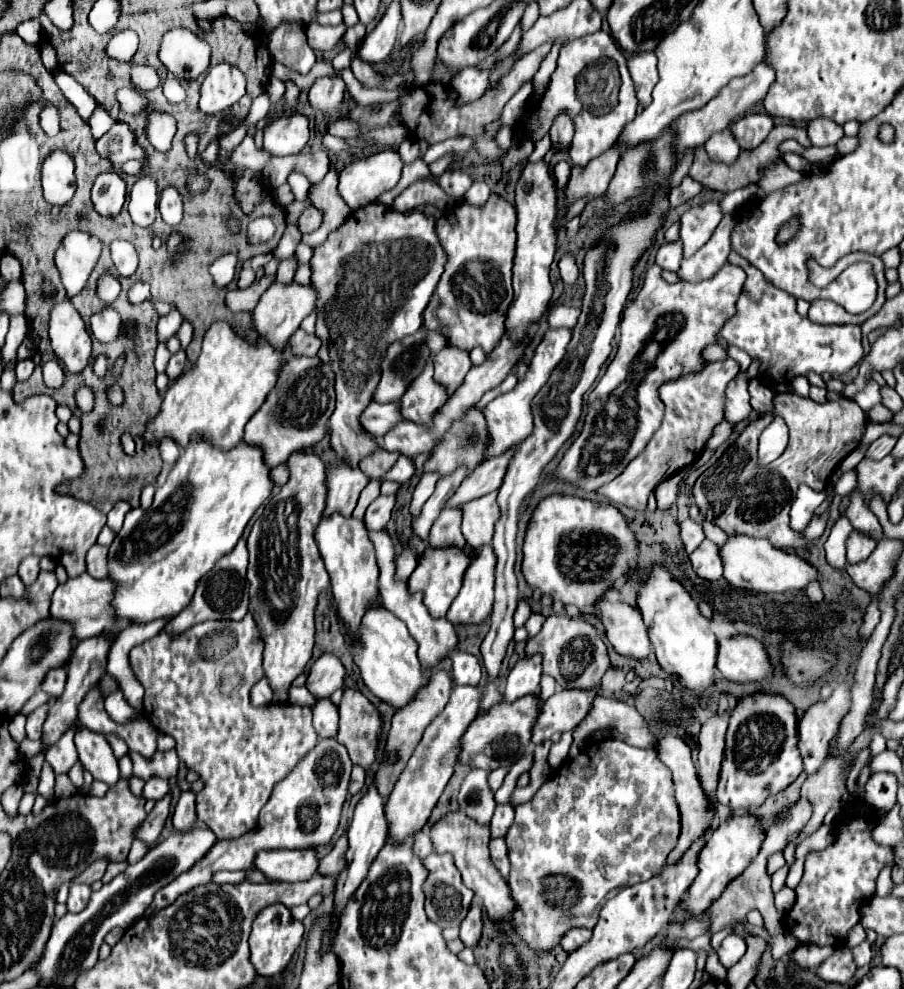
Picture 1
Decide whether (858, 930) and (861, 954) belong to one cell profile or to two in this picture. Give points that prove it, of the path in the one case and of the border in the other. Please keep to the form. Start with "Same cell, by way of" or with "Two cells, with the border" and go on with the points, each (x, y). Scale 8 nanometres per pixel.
Two cells, with the border (851, 949), (853, 949), (853, 947), (857, 947), (857, 945), (860, 945), (861, 943), (863, 943), (863, 941), (867, 940)

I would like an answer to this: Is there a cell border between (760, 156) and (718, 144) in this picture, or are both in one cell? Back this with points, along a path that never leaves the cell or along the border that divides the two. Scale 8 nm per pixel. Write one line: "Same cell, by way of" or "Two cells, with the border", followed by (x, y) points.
Two cells, with the border (704, 146), (706, 154), (709, 156), (710, 162), (722, 163), (724, 166), (733, 166), (737, 162), (737, 159), (739, 158), (740, 152), (742, 150)

